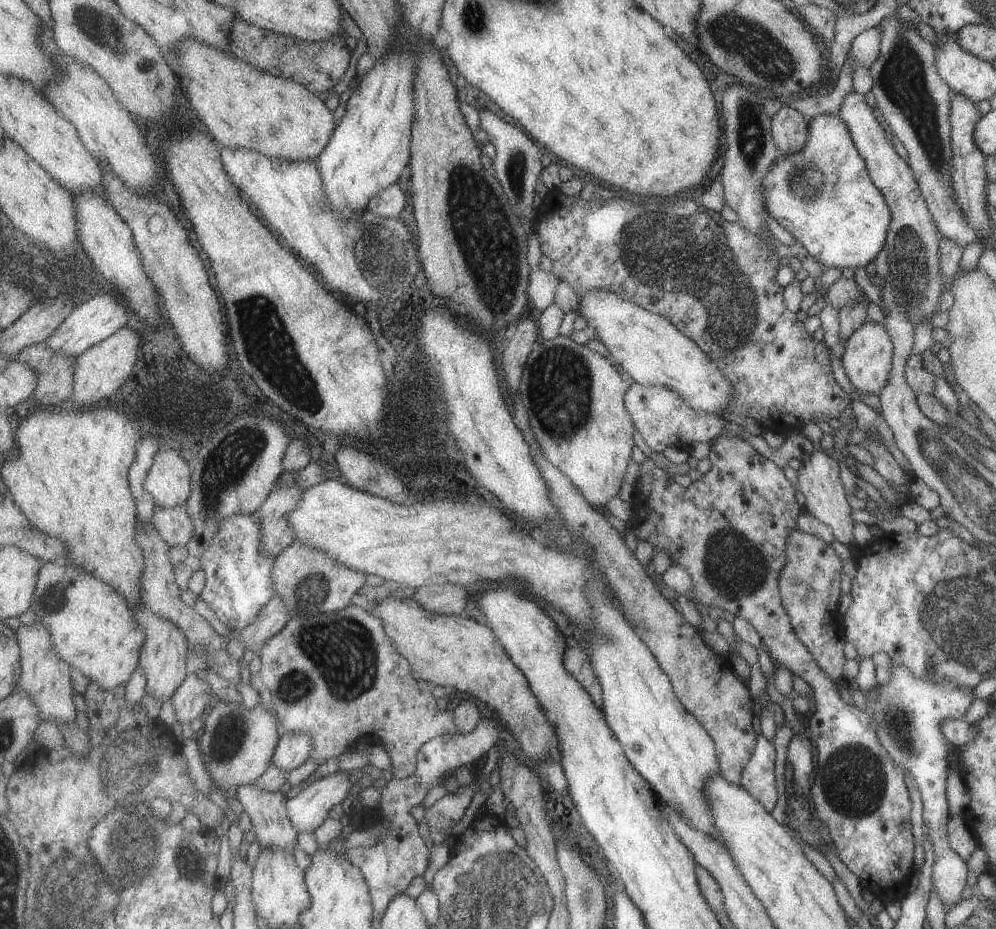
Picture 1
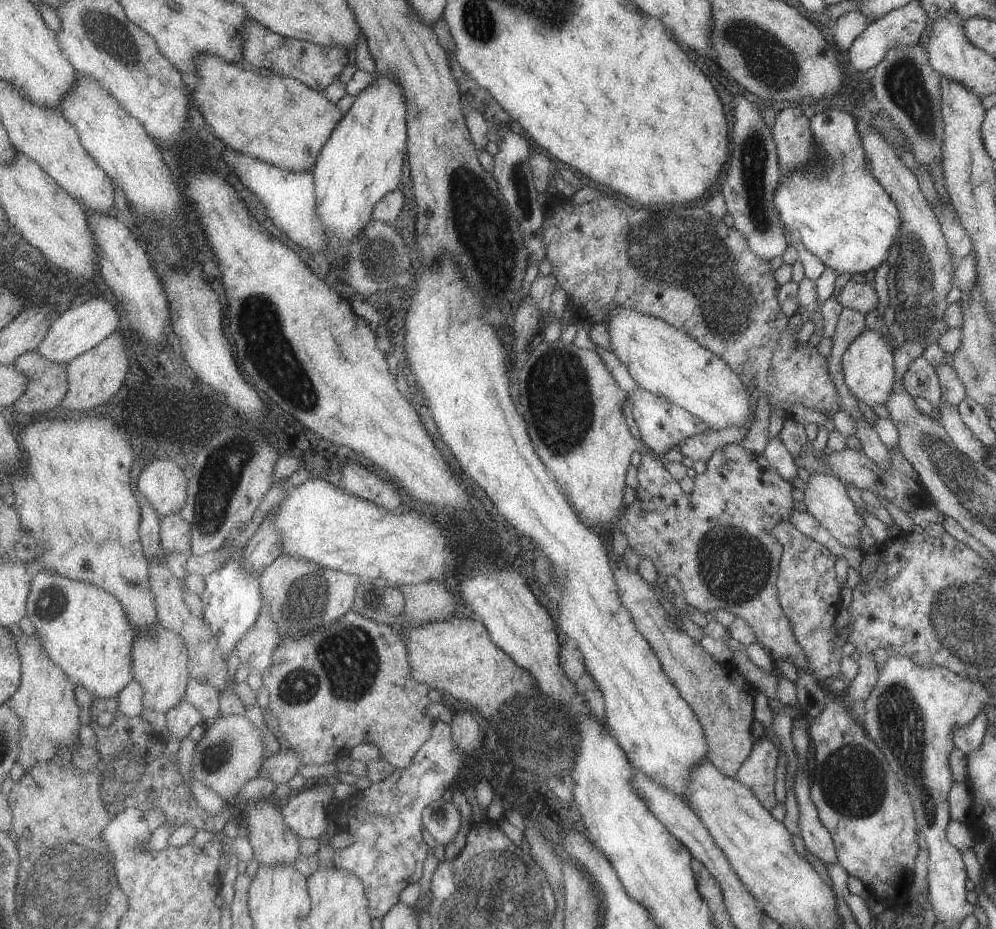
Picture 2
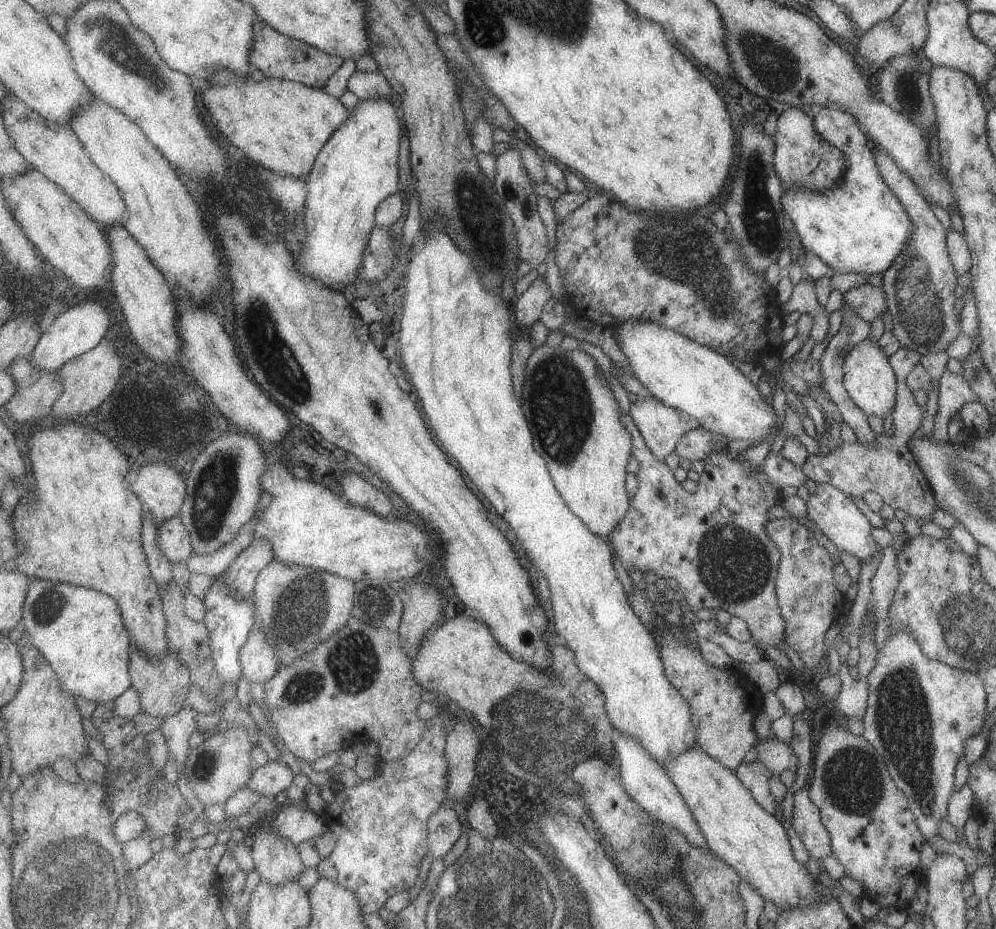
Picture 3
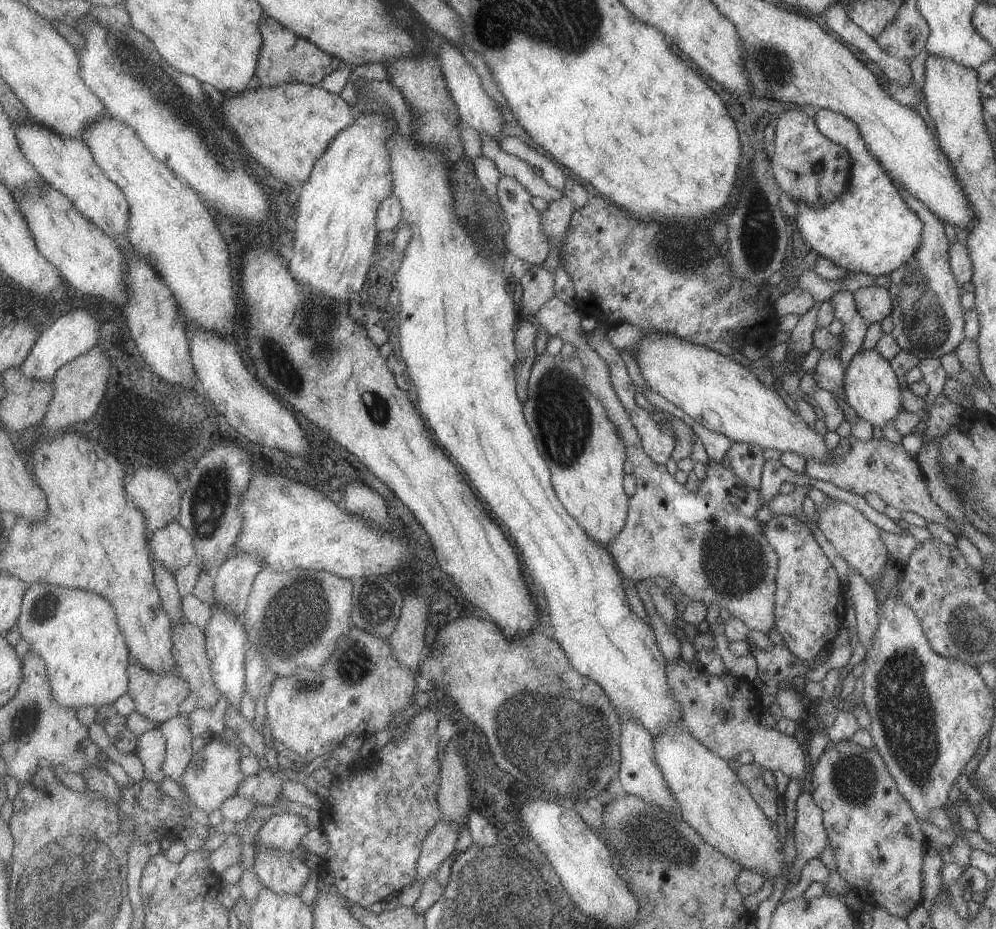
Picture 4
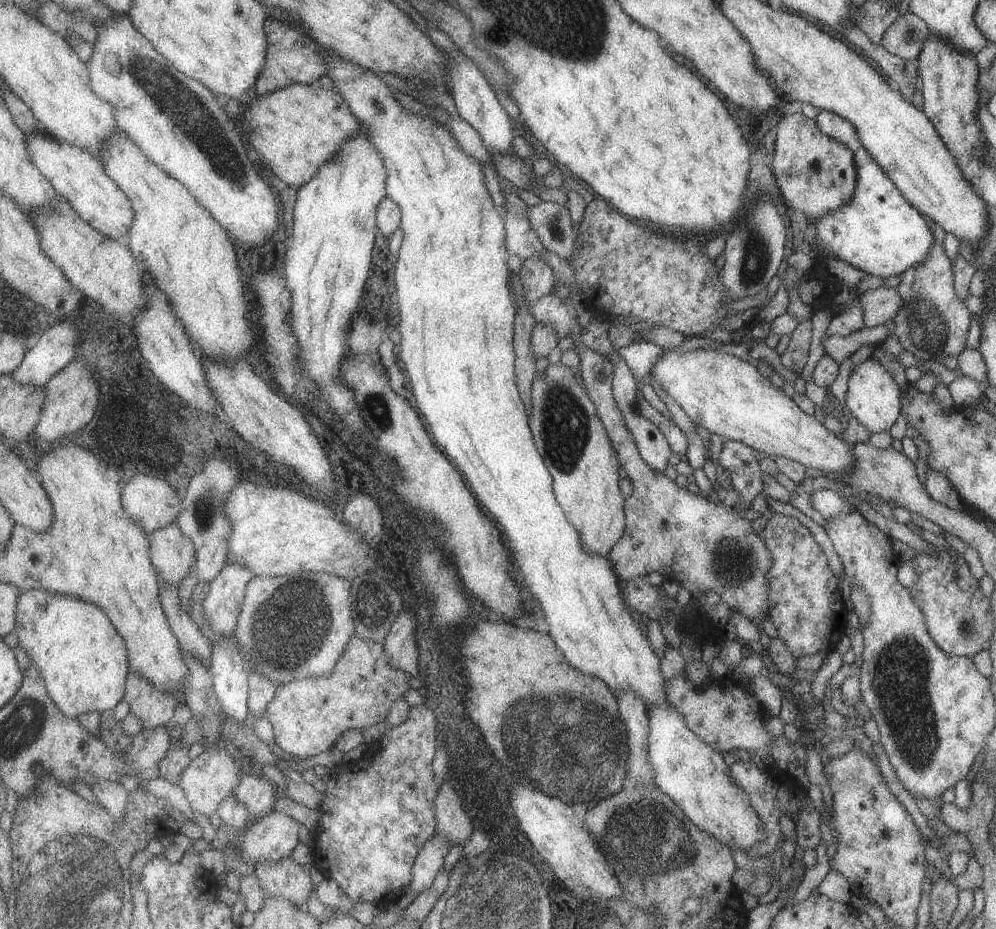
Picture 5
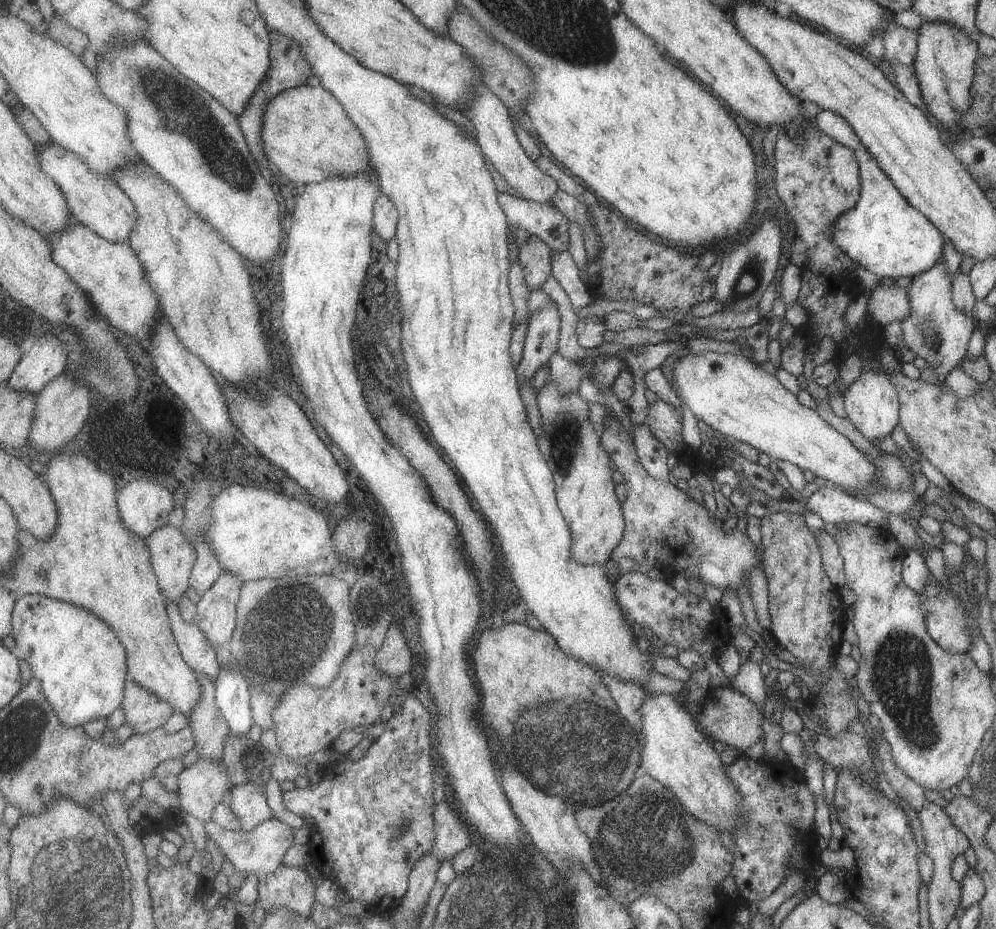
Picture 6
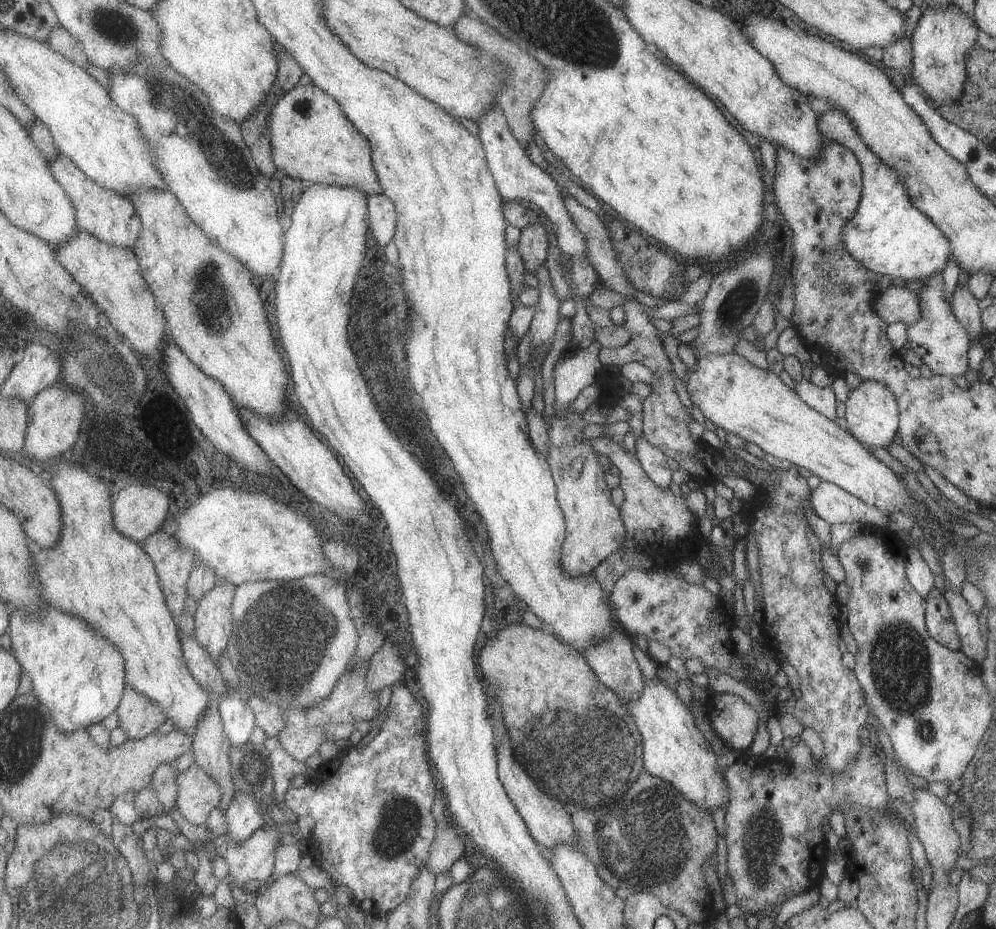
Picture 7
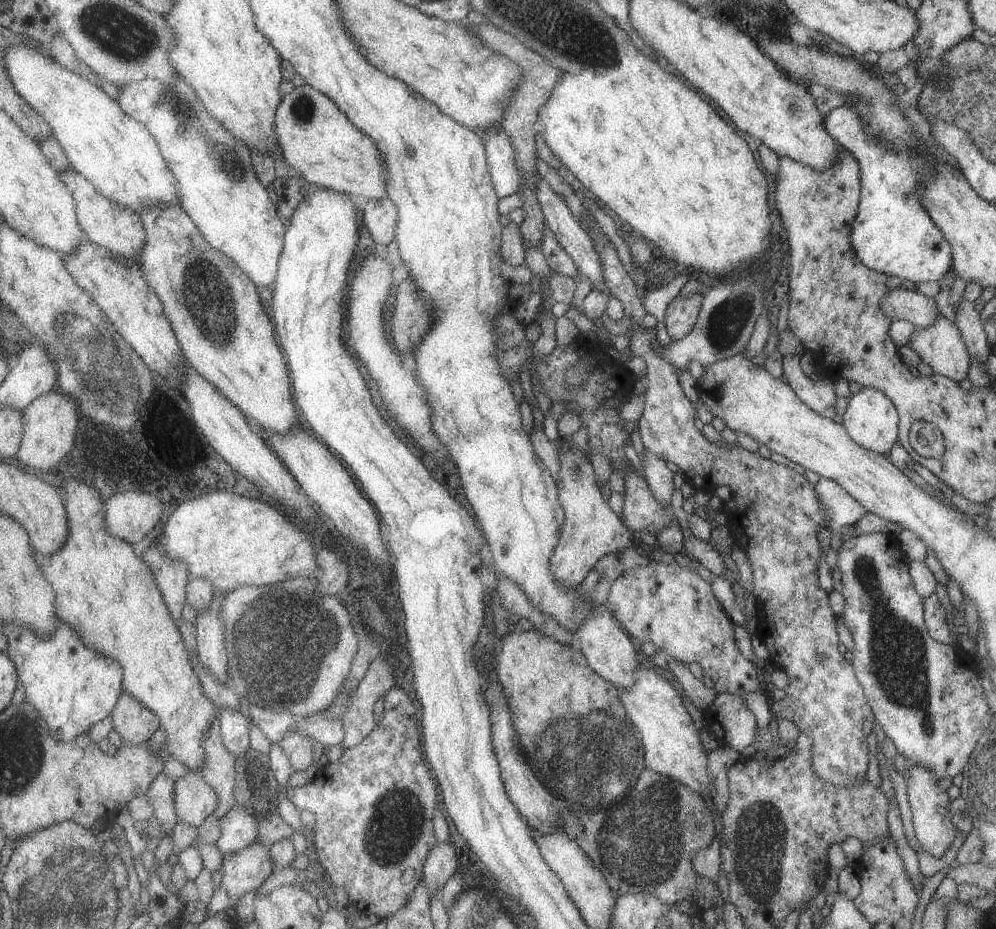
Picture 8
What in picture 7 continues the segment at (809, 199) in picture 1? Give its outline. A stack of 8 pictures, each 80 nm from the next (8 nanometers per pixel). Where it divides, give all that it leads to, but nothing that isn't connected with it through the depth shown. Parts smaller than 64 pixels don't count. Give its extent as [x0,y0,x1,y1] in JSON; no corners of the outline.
[816,109,950,281]

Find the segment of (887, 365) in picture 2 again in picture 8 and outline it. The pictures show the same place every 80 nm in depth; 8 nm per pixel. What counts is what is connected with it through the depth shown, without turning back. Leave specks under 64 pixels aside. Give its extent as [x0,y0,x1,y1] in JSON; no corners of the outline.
[841,387,898,456]

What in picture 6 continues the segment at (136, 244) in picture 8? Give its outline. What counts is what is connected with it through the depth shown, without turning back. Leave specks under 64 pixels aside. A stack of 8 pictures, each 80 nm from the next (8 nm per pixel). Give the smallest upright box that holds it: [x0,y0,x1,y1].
[36,143,139,242]

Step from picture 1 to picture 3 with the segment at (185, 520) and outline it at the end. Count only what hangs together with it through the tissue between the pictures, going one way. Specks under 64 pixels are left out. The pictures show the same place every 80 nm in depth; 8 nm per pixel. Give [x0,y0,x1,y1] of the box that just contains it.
[160,516,195,562]

